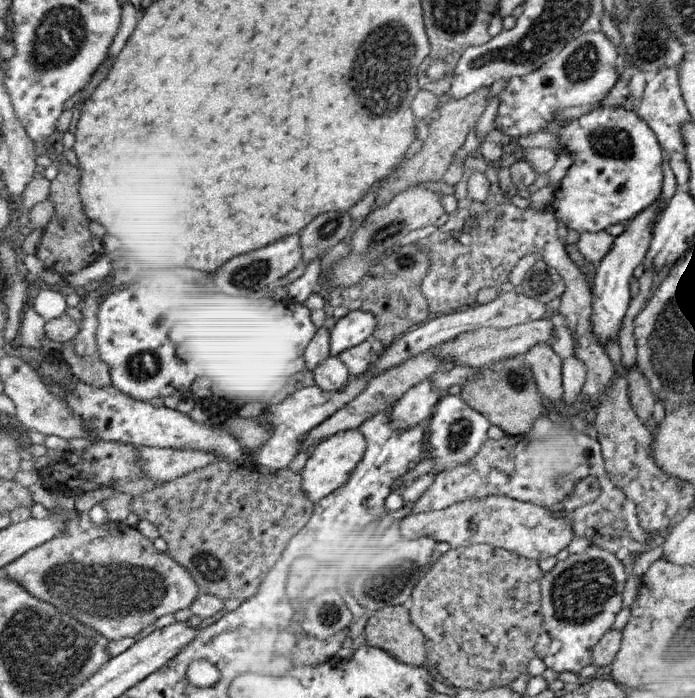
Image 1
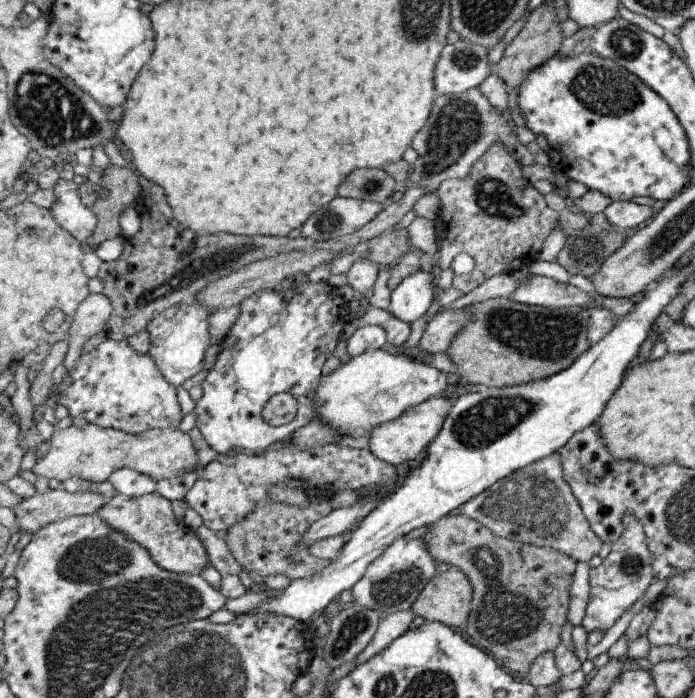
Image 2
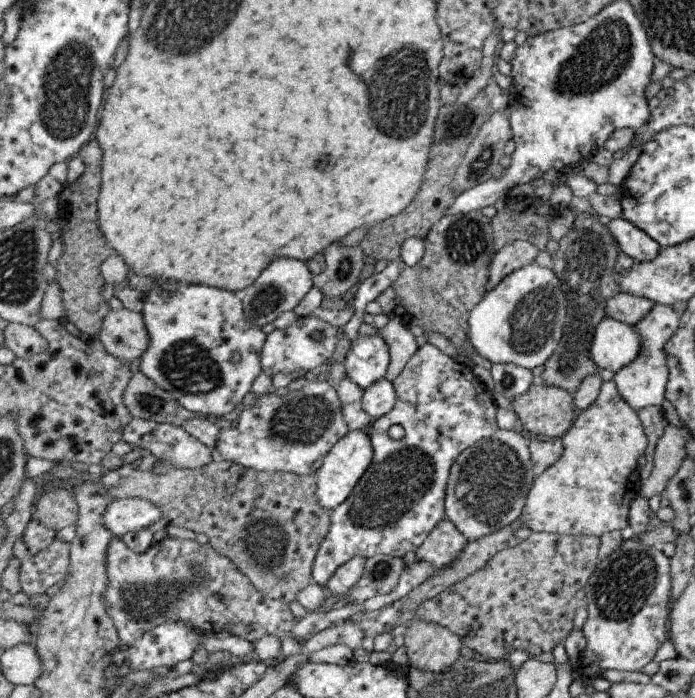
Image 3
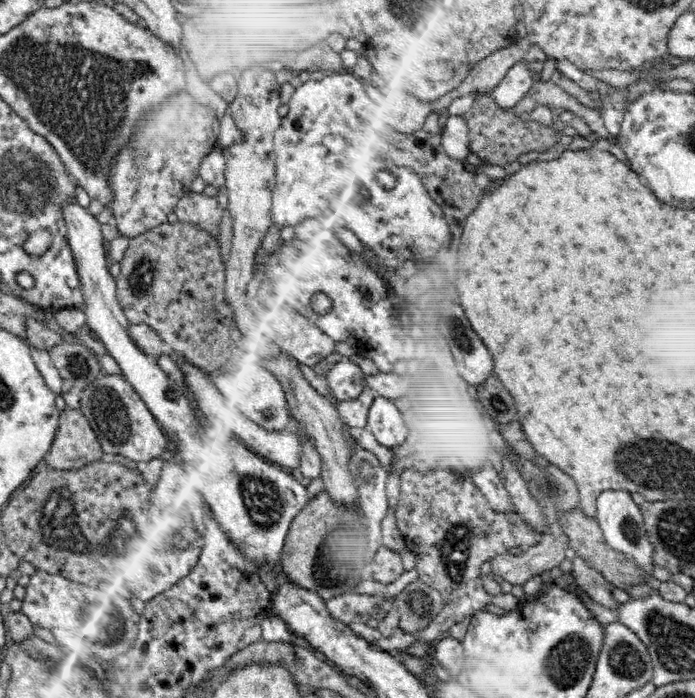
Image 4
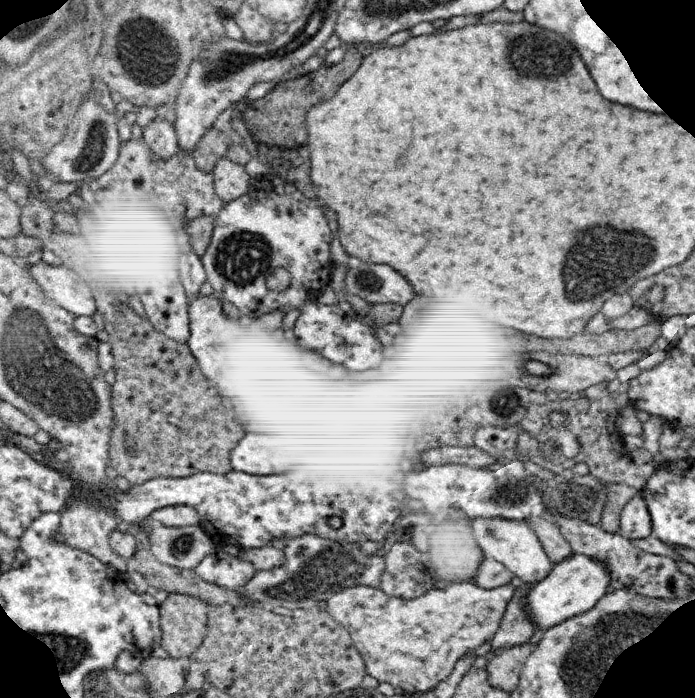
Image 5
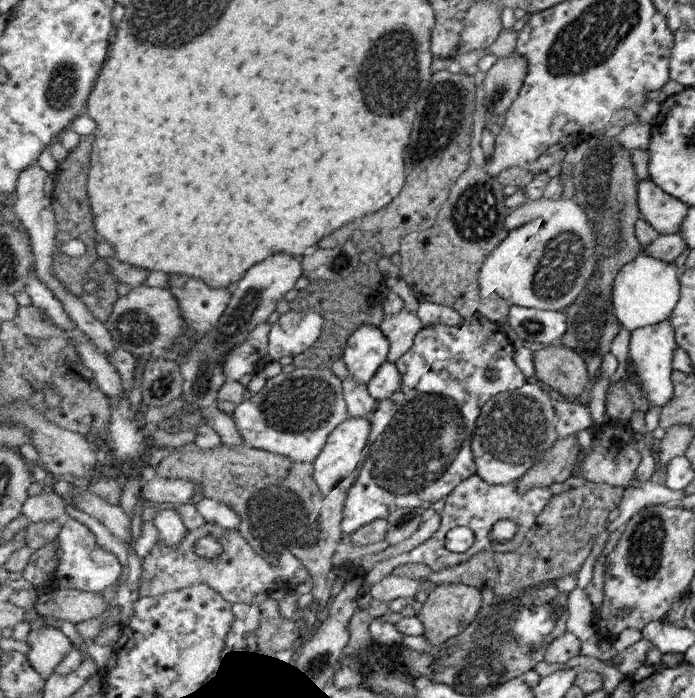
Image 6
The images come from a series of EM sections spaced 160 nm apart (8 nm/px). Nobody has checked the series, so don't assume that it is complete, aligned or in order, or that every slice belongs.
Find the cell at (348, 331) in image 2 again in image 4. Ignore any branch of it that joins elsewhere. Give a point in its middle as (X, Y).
(353, 415)

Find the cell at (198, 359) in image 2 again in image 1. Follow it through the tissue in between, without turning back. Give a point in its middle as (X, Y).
(134, 323)

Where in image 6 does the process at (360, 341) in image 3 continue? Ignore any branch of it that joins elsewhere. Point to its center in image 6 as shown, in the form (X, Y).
(369, 348)

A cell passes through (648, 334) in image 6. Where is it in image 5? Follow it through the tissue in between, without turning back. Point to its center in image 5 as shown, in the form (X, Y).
(573, 587)

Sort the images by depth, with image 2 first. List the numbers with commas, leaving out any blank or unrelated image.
2, 4, 1, 5, 3, 6

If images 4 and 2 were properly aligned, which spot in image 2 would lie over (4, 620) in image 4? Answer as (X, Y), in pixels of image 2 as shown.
(624, 664)

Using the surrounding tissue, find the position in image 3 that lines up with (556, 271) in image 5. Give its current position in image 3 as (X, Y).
(386, 120)

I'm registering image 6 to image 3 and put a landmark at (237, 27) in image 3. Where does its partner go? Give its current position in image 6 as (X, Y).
(236, 3)

